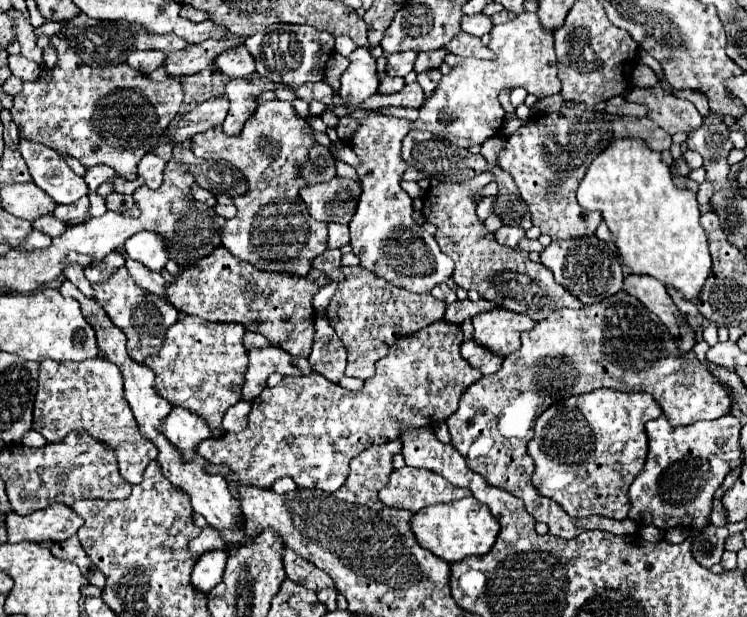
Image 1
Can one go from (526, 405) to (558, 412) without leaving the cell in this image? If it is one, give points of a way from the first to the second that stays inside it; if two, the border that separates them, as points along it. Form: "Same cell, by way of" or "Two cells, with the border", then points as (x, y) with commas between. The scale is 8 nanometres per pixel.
Two cells, with the border (534, 435), (533, 427), (536, 418), (540, 417), (540, 414), (547, 410), (548, 406), (551, 406), (554, 402), (565, 400), (570, 396), (580, 395)

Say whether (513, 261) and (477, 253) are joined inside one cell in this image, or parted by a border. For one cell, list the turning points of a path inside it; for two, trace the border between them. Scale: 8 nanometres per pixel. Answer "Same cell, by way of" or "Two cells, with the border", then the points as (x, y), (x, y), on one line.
Same cell, by way of (493, 246)

